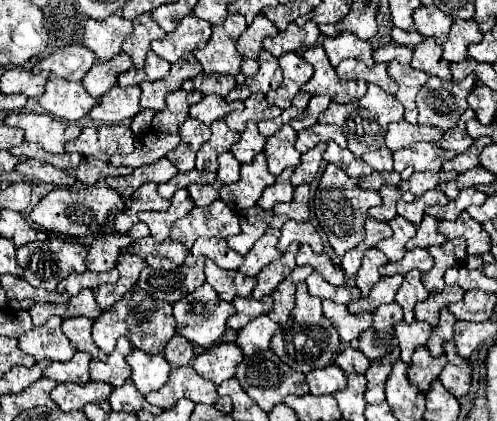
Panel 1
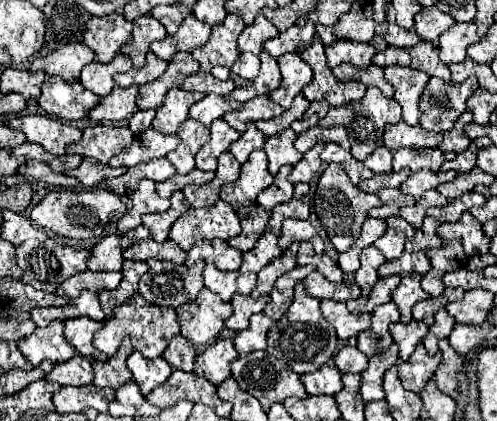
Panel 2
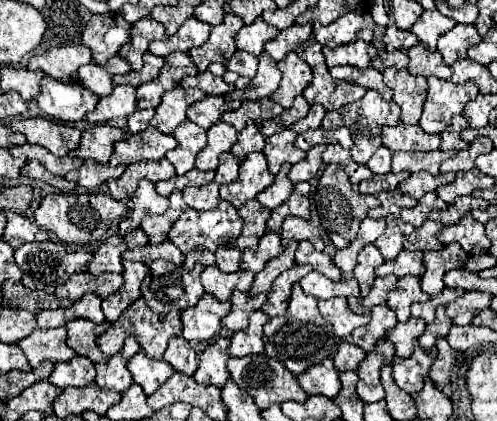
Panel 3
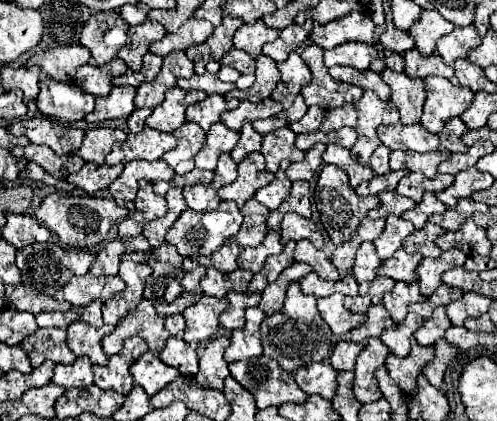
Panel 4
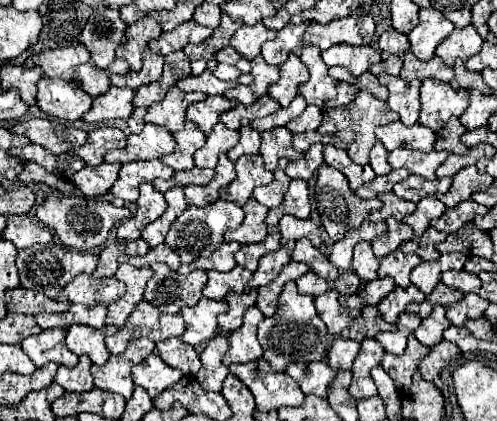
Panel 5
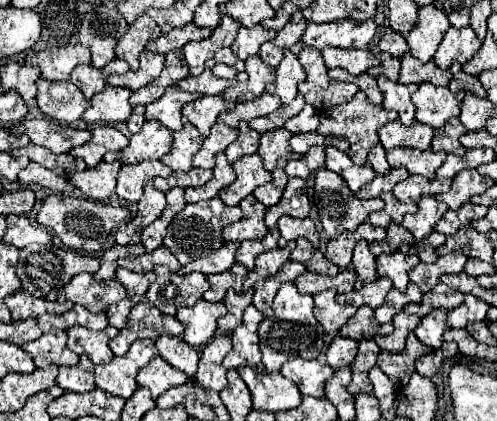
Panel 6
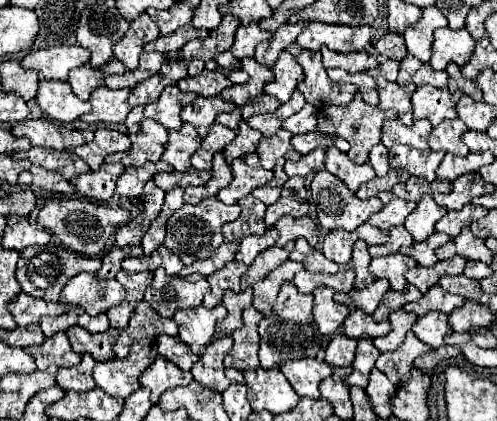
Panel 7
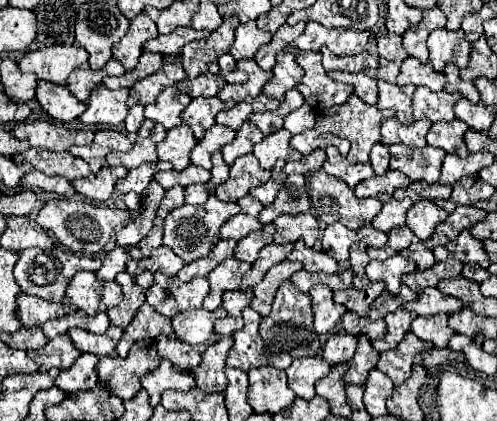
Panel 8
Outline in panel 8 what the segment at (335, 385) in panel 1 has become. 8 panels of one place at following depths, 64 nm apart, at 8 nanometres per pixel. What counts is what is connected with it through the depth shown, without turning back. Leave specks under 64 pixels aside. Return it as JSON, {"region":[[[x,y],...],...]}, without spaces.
{"region":[[[306,356],[300,360],[292,360],[292,364],[288,366],[286,374],[288,374],[288,386],[294,390],[294,394],[298,398],[314,398],[316,396],[316,382],[324,376],[328,376],[330,372],[330,364],[322,358],[316,356]]]}

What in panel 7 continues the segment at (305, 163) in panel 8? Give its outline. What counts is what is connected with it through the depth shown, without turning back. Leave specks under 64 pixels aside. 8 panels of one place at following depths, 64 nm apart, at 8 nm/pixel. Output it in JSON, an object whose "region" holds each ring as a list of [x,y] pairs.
{"region":[[[316,148],[308,154],[304,154],[298,162],[294,160],[286,160],[286,166],[284,166],[284,172],[288,176],[308,176],[316,170],[320,170],[324,166],[324,158],[326,158],[326,152],[324,148]]]}

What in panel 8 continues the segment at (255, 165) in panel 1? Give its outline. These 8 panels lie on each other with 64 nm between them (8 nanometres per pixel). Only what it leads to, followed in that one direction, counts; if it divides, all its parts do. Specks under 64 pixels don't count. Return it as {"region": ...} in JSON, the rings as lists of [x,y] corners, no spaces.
{"region":[[[246,154],[244,158],[236,160],[230,168],[230,178],[226,184],[216,188],[216,196],[222,202],[238,202],[238,198],[246,196],[250,188],[256,188],[260,184],[266,184],[270,180],[270,170],[260,168],[254,154]]]}

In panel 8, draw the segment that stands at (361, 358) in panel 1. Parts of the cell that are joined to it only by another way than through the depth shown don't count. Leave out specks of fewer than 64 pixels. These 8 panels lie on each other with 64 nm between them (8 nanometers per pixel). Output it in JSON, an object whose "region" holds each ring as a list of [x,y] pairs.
{"region":[[[332,334],[324,346],[324,360],[332,366],[350,362],[356,350],[356,338],[348,334]]]}

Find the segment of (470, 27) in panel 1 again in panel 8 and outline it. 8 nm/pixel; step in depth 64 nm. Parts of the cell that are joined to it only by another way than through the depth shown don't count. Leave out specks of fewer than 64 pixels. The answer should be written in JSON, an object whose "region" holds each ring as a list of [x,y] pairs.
{"region":[[[436,30],[428,36],[428,50],[430,50],[430,64],[436,72],[442,72],[448,62],[454,62],[458,68],[464,68],[470,60],[472,44],[466,40],[464,30]]]}

